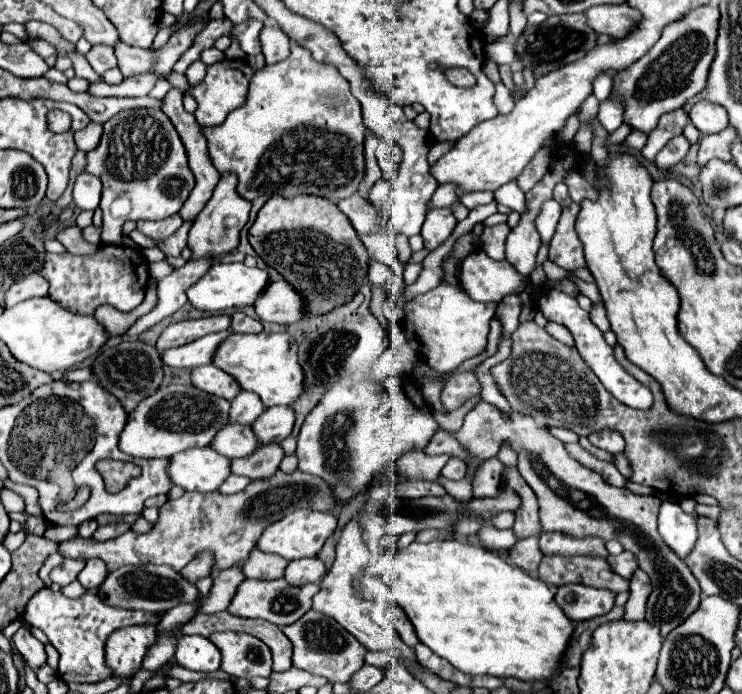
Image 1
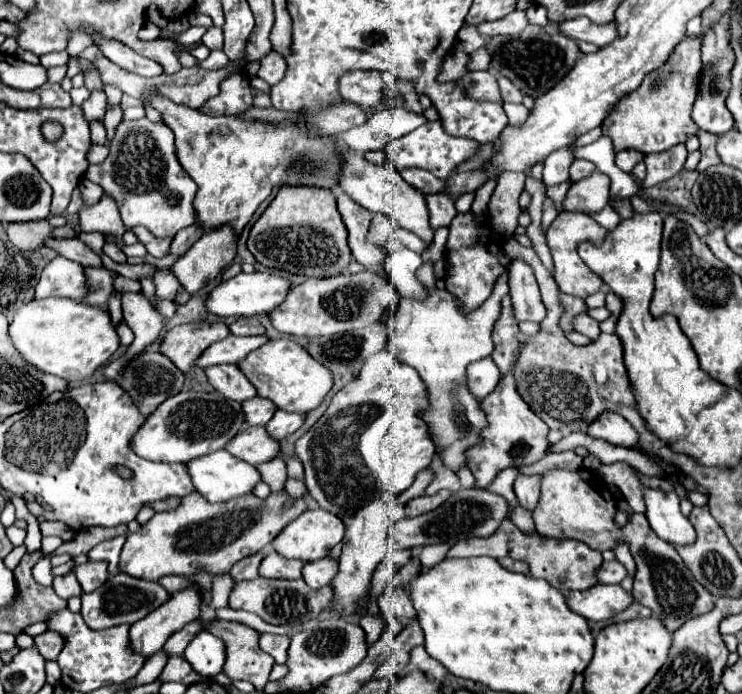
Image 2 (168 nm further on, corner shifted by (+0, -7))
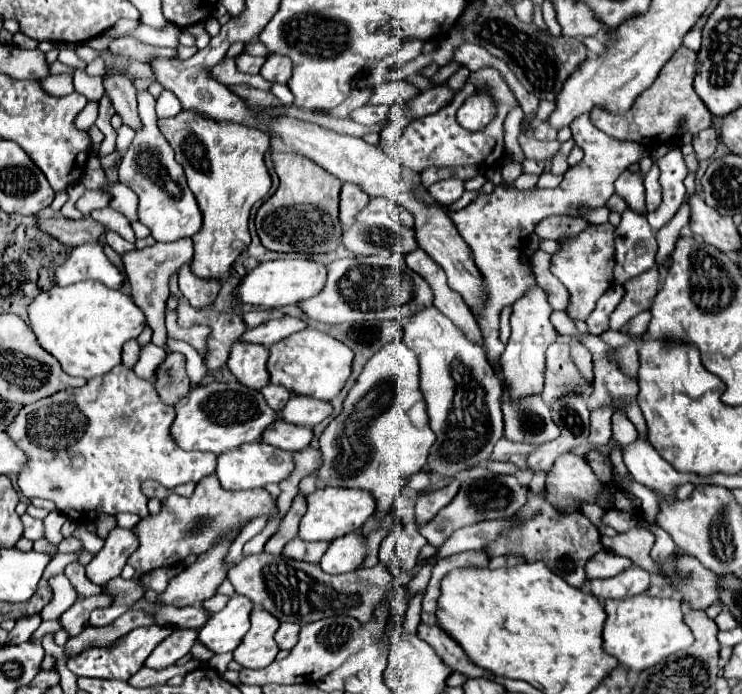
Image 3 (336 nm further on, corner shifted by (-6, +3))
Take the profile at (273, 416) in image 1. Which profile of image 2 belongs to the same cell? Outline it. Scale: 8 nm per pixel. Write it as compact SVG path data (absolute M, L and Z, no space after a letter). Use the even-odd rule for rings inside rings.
M277 409L277 413L273 415L273 419L265 425L269 435L275 437L277 441L289 437L291 433L295 433L305 421L305 415L303 413L289 413L289 411L281 411Z

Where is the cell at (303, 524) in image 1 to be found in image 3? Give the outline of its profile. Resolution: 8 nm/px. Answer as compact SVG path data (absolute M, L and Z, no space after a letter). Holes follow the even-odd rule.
M323 487L317 489L315 493L311 493L307 497L309 501L309 509L303 515L301 523L299 523L299 533L297 537L301 537L303 541L335 541L351 531L355 531L357 527L361 527L375 511L375 499L367 493L367 491L357 491L357 489L333 489L333 487Z

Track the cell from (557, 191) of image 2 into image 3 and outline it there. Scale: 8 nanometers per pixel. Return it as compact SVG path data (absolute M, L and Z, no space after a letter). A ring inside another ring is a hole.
M569 139L567 143L563 143L563 145L559 147L557 155L553 157L553 167L551 167L551 171L553 171L555 175L563 175L563 173L569 169L569 165L567 165L567 155L569 155L569 151L571 151L573 145L575 145L575 141Z

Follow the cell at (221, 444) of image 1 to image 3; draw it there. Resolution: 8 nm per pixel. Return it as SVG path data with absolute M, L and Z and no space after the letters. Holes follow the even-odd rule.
M277 417L261 435L263 443L269 443L273 447L279 447L283 451L301 451L311 441L311 429L309 427L297 427L291 423L285 423L281 417Z

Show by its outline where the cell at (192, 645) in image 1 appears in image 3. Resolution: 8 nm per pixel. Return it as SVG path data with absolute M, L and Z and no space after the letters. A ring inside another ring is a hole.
M233 595L227 607L215 613L199 631L199 641L213 653L229 653L241 643L249 629L249 611L253 603L247 597Z

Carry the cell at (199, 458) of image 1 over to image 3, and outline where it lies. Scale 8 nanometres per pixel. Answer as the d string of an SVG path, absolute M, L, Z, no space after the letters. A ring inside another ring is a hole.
M261 441L245 443L239 449L225 451L217 455L217 479L223 489L227 491L243 491L243 489L255 489L265 487L269 483L281 483L289 473L293 471L293 459L289 451L271 447Z

